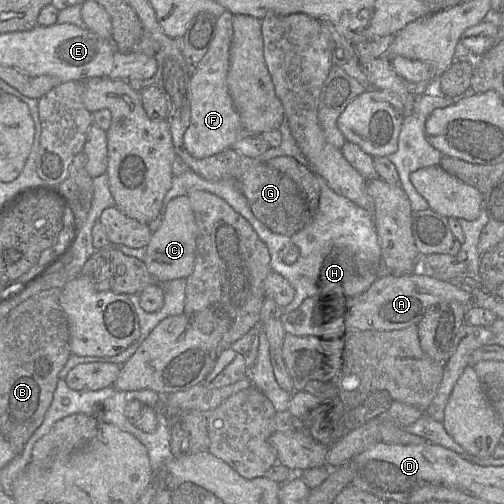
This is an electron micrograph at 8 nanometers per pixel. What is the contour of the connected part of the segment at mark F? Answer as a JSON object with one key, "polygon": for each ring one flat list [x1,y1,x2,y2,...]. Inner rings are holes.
{"polygon":[[225,11,215,21,215,31,206,54,189,80,189,105,191,119,183,144,195,158,205,158,232,148,242,129,240,117,230,97,226,77,229,68,229,49,232,40,232,15]]}

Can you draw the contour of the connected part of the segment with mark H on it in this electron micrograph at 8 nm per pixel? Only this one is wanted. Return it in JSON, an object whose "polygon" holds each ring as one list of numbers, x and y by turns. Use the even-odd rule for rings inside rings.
{"polygon":[[190,169,180,175,172,176,171,188,163,199,159,214,148,224,149,229,152,233,156,231,167,204,173,198,185,196,190,190,208,191,225,200,249,222,269,251,271,271,282,275,294,289,293,300,283,307,284,313,295,310,306,298,359,297,368,291,378,278,377,269,381,262,381,249,373,215,348,198,337,194,320,173,316,174,320,184,318,207,311,214,308,224,290,236,272,232,254,216,246,197,234,179,206,180],[292,245,299,249,299,257,293,264,287,265,283,262,281,253,285,247]]}

